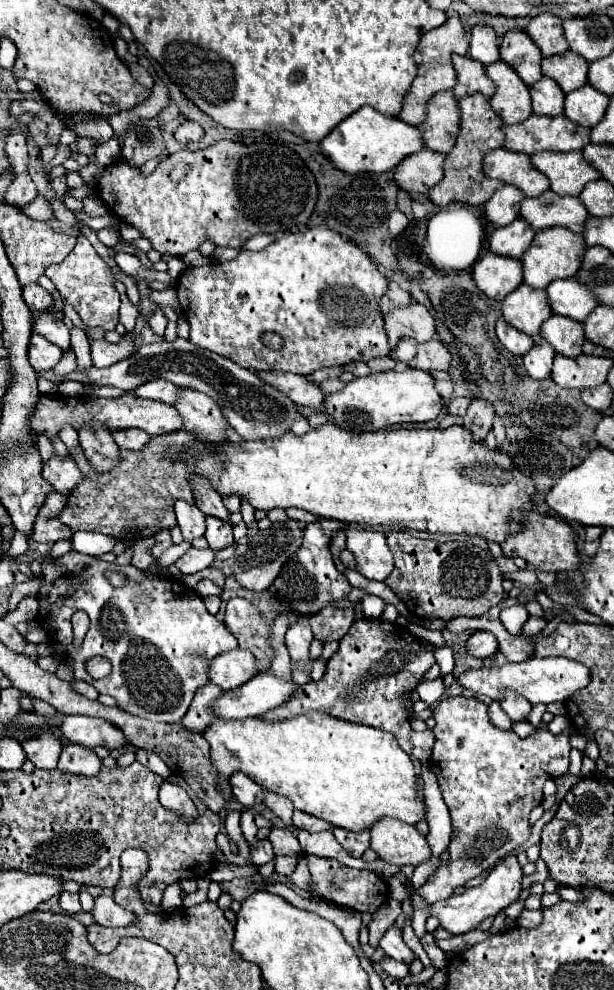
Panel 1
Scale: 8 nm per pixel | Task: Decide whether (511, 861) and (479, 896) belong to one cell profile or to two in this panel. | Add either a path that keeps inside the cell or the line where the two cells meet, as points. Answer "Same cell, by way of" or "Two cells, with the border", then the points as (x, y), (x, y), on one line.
Same cell, by way of (513, 874)

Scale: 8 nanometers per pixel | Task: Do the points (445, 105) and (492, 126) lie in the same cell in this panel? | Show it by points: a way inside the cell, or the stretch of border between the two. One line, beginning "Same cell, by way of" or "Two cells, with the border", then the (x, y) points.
Two cells, with the border (446, 155), (449, 154), (449, 152), (455, 147), (458, 138), (458, 131), (460, 131), (461, 111), (460, 109), (458, 109), (458, 99)

